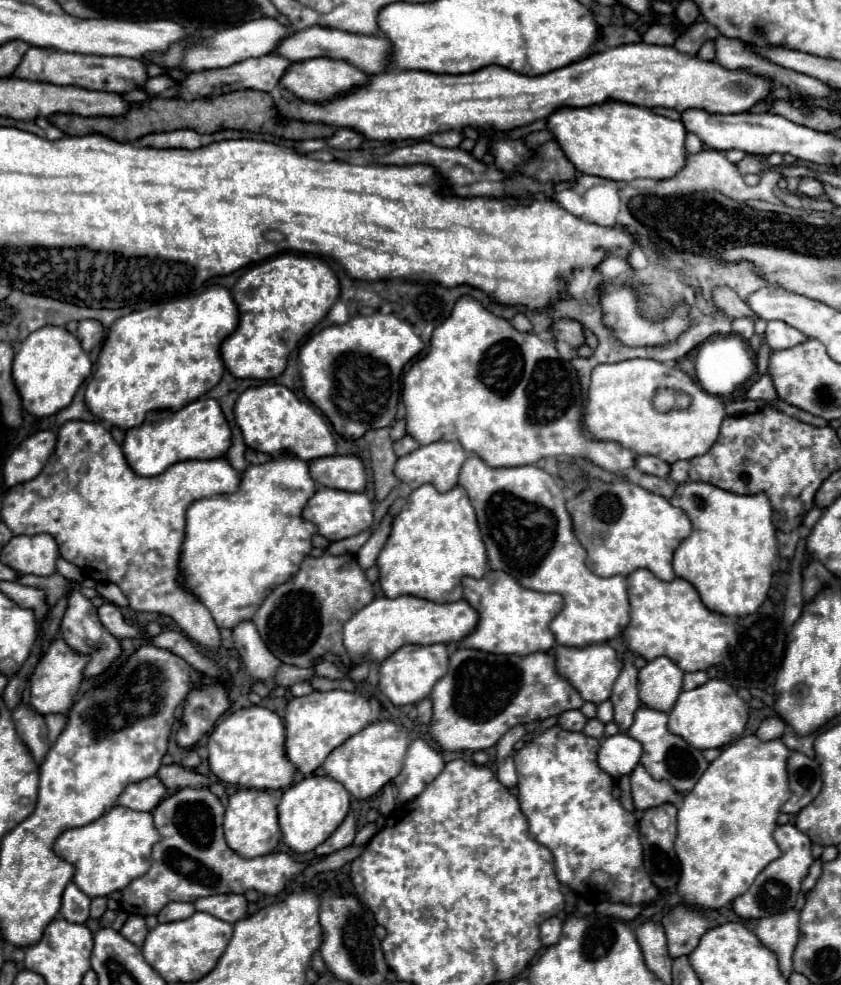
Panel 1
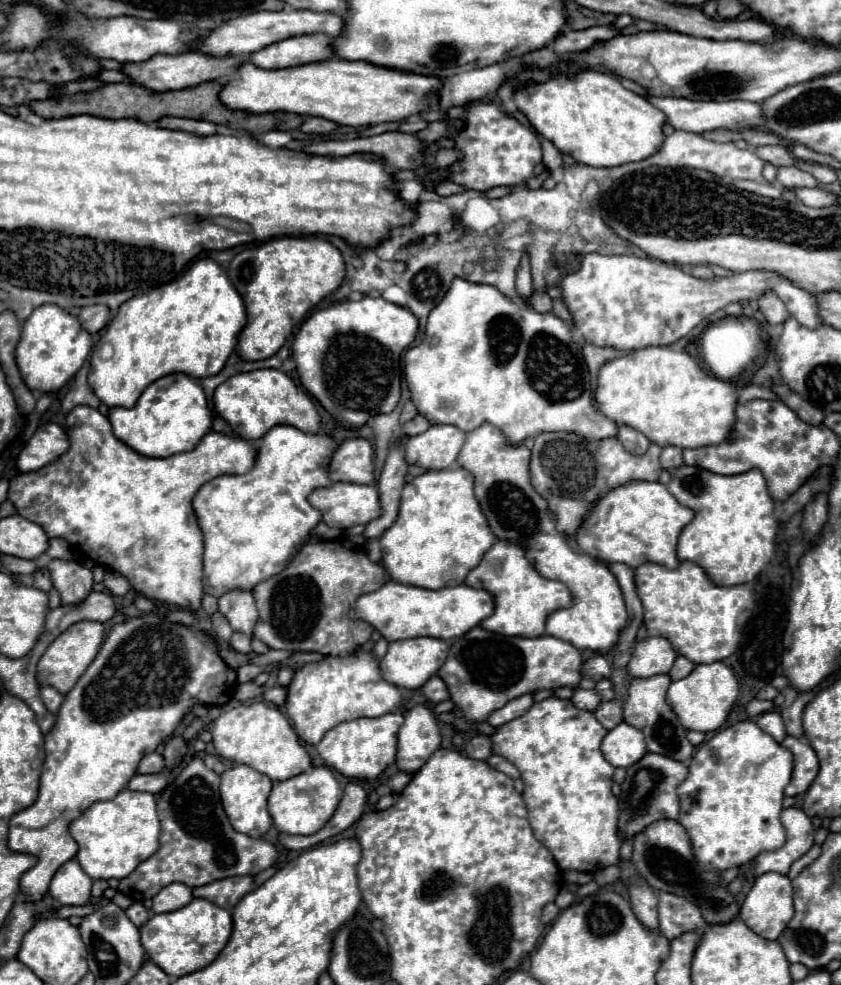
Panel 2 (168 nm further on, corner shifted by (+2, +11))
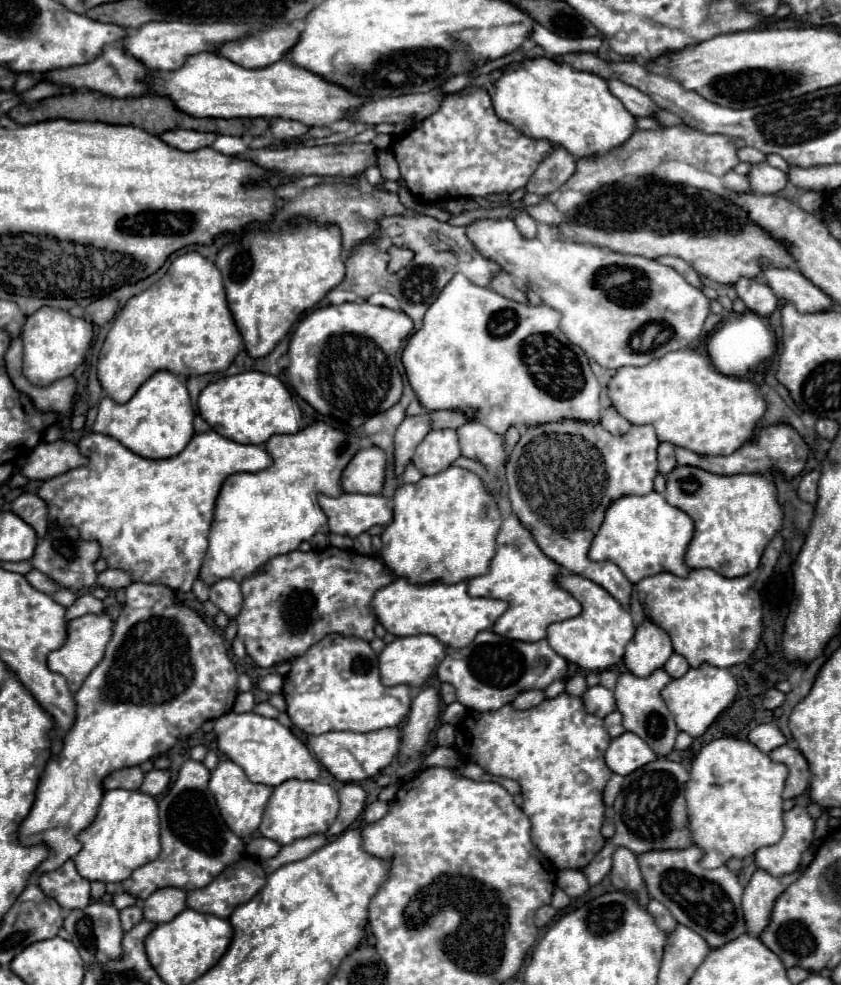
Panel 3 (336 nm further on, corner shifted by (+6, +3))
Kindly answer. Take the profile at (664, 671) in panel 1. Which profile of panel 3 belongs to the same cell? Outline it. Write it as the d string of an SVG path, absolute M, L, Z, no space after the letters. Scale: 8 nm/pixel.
M646 619L636 629L634 639L626 645L624 665L632 675L648 677L656 669L662 669L672 653L674 651L666 631Z

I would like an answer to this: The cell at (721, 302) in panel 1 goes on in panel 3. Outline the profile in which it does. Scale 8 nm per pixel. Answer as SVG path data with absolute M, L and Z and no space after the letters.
M660 257L660 259L656 259L656 261L660 261L662 265L670 265L670 267L678 269L678 273L682 273L682 277L684 277L686 281L690 281L690 285L694 285L694 287L702 287L702 285L704 285L700 273L698 273L690 263L686 263L684 259L678 259L678 257Z

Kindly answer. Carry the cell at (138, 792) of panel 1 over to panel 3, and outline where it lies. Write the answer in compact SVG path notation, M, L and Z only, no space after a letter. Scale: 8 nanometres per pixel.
M152 769L152 771L146 773L144 783L140 785L140 791L146 793L146 795L156 797L168 787L168 783L170 783L170 771L166 771L166 769L164 771L162 769Z

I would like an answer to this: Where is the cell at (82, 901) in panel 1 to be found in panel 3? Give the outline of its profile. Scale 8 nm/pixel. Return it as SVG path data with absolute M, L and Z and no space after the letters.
M66 861L60 869L40 875L38 885L62 909L80 909L90 903L90 881L78 875L74 861Z

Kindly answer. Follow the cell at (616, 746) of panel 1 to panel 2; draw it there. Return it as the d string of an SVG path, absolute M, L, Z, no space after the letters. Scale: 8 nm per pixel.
M620 723L602 741L602 753L614 767L630 767L646 755L646 741L640 729Z

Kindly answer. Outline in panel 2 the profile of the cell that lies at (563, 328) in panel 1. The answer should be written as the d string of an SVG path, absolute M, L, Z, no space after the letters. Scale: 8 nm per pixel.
M532 291L528 303L530 303L536 311L540 311L540 313L552 311L552 299L550 299L544 291Z

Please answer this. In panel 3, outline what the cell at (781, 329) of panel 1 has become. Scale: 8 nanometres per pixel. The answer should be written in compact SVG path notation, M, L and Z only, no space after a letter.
M740 279L734 289L738 291L738 297L744 301L744 305L760 317L770 317L778 307L776 295L764 283L756 283L754 279Z

